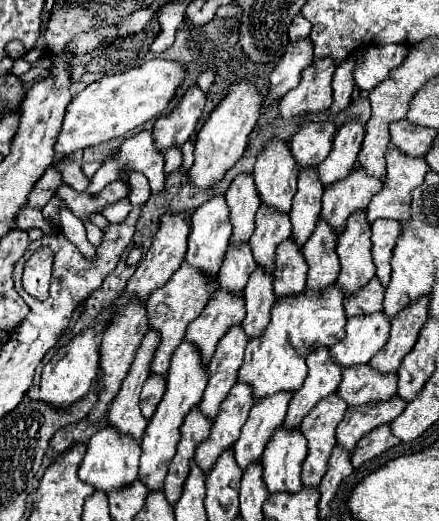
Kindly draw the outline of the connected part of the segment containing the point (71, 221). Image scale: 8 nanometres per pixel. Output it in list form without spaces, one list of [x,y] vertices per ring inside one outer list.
[[[63,203],[59,207],[59,219],[61,219],[61,229],[67,235],[67,239],[71,239],[71,243],[75,243],[79,247],[79,251],[83,251],[83,255],[87,259],[93,259],[95,257],[95,247],[85,237],[85,225],[81,223],[81,219],[77,219],[69,211],[67,203]]]

